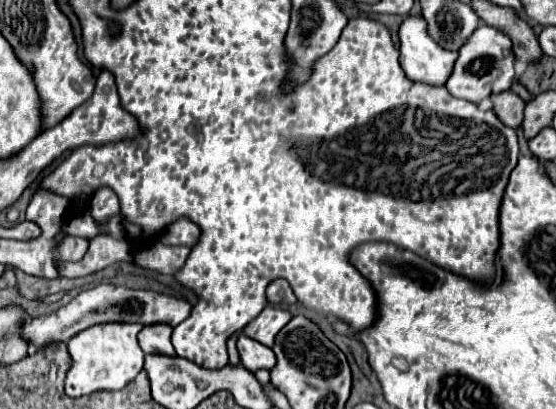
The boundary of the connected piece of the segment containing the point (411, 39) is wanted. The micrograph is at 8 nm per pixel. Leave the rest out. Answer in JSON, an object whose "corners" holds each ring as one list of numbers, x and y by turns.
{"corners":[[407,16,405,22,399,28,399,40,401,40,401,56,399,56,399,64,405,72,405,76,411,82,423,82,423,84,431,84,431,86,445,86,451,68,455,64,457,54,443,50,441,46,437,46,433,42,433,38,427,34,427,24,423,20,423,16]]}

